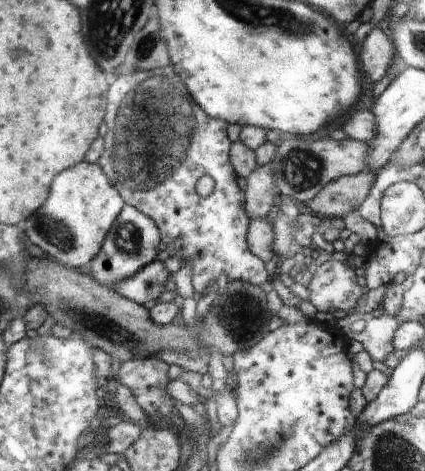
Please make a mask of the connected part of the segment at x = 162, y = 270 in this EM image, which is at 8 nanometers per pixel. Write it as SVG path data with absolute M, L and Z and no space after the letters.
M155 260L133 274L131 278L117 284L114 290L132 302L147 305L157 300L163 293L163 285L169 280L169 274L165 264Z

